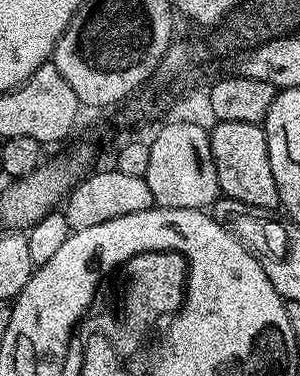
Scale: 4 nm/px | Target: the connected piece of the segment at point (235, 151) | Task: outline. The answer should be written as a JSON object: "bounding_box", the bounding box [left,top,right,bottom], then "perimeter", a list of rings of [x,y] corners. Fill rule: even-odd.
{"bounding_box":[209,121,281,208],"perimeter":[[[243,121],[218,122],[216,126],[217,128],[212,128],[209,131],[209,148],[217,170],[217,185],[220,194],[231,197],[235,201],[253,203],[256,207],[276,208],[280,204],[281,198],[279,197],[279,189],[275,185],[275,177],[271,173],[271,161],[269,160],[264,126]]]}

